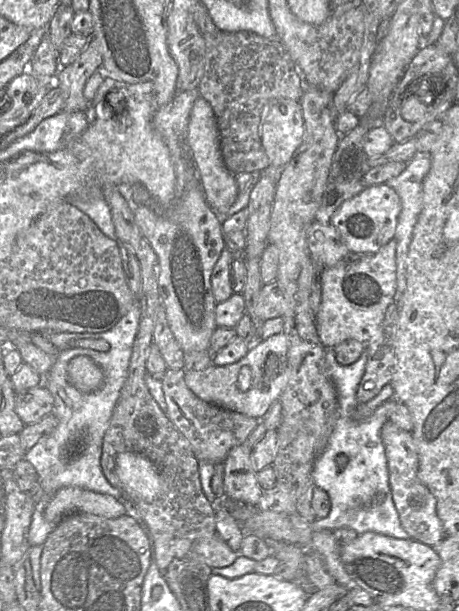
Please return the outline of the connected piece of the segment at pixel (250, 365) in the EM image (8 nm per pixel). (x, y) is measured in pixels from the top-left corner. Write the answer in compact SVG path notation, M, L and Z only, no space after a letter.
M283 332L273 335L265 340L258 340L256 343L250 345L248 353L236 363L225 366L216 366L211 363L202 371L185 371L185 381L187 386L200 399L257 419L262 419L271 404L275 400L280 399L283 390L287 385L289 376L288 339Z

